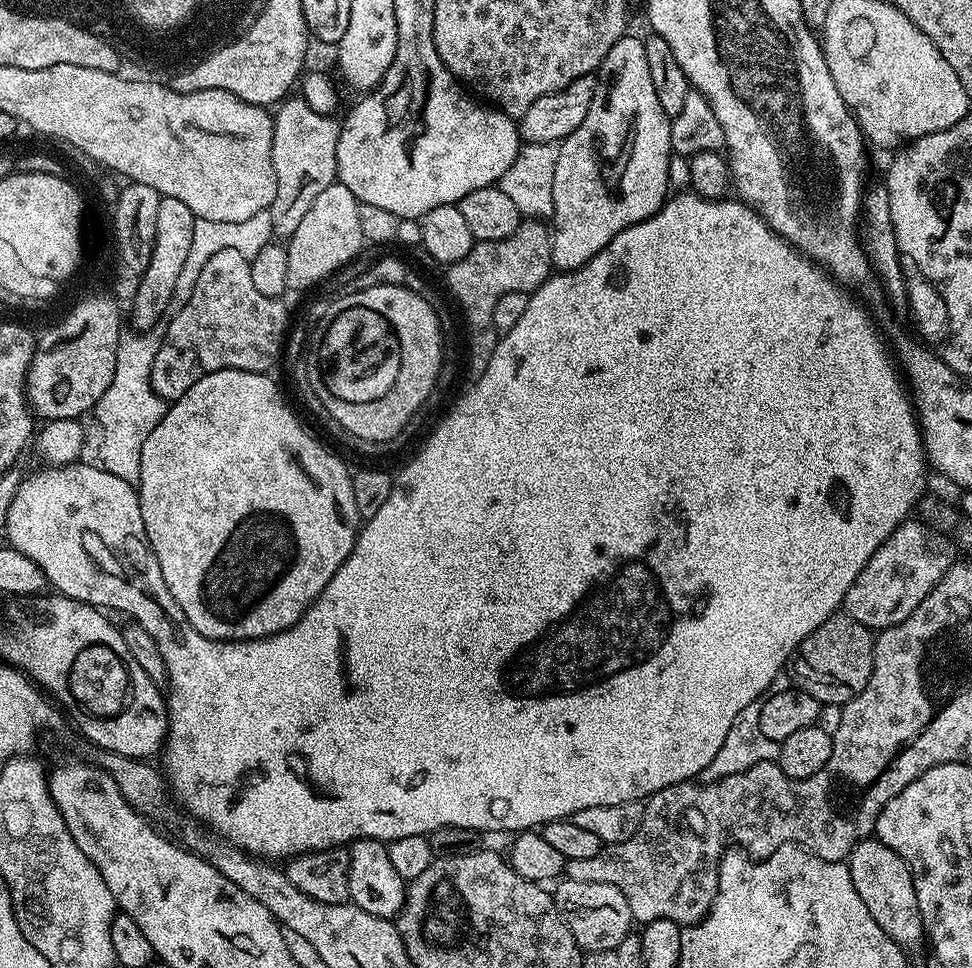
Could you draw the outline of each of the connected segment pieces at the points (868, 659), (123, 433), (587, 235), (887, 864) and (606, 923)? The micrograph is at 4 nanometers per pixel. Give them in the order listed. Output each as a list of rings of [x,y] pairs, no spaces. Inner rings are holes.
[[[837,614],[826,618],[814,634],[801,642],[790,664],[790,675],[795,687],[817,699],[821,706],[826,704],[849,704],[870,682],[872,663],[874,662],[873,629],[854,622],[846,614]],[[792,668],[792,669],[791,669]]]
[[[156,334],[121,335],[118,346],[118,358],[114,366],[114,382],[102,394],[94,409],[94,417],[100,423],[100,460],[99,463],[114,478],[136,486],[140,483],[140,455],[142,442],[150,438],[150,430],[158,426],[164,417],[166,401],[153,389],[150,374],[154,366],[156,352],[162,340]],[[156,335],[156,336],[152,336]]]
[[[632,34],[618,38],[618,42],[614,42],[614,46],[610,46],[610,54],[606,54],[606,58],[602,58],[594,90],[594,102],[590,102],[590,111],[586,113],[582,126],[578,126],[578,130],[574,130],[574,134],[570,134],[558,144],[558,163],[554,166],[554,210],[550,217],[553,269],[561,272],[573,272],[574,269],[588,264],[590,258],[594,258],[594,254],[598,254],[612,239],[618,234],[622,234],[622,230],[650,218],[664,205],[665,200],[670,196],[668,171],[670,170],[670,158],[674,154],[670,142],[671,133],[672,121],[666,114],[666,110],[662,110],[662,106],[658,102],[658,93],[654,91],[654,81],[650,79],[650,65],[646,63],[646,46],[643,39],[639,35],[636,37]]]
[[[869,838],[860,840],[847,858],[848,876],[852,879],[854,890],[858,890],[858,898],[866,902],[866,910],[874,917],[874,922],[886,930],[889,938],[905,950],[921,939],[925,939],[924,919],[918,910],[918,894],[914,890],[914,878],[910,874],[910,866],[890,846],[881,840]]]
[[[567,878],[561,879],[556,886],[556,908],[562,914],[570,934],[574,934],[574,942],[584,952],[614,950],[614,946],[618,946],[618,942],[633,931],[630,902],[626,902],[626,894],[622,894],[618,886],[610,886],[606,882],[574,882]]]

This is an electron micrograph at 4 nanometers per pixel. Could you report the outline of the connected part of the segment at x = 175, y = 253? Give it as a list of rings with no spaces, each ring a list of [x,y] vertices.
[[[161,196],[158,202],[158,219],[154,225],[154,254],[145,272],[139,273],[140,285],[132,296],[132,324],[136,330],[152,330],[160,319],[165,319],[164,311],[168,303],[173,303],[178,284],[178,274],[182,274],[182,265],[186,262],[190,241],[194,238],[195,214],[190,206],[178,202],[178,198]]]

